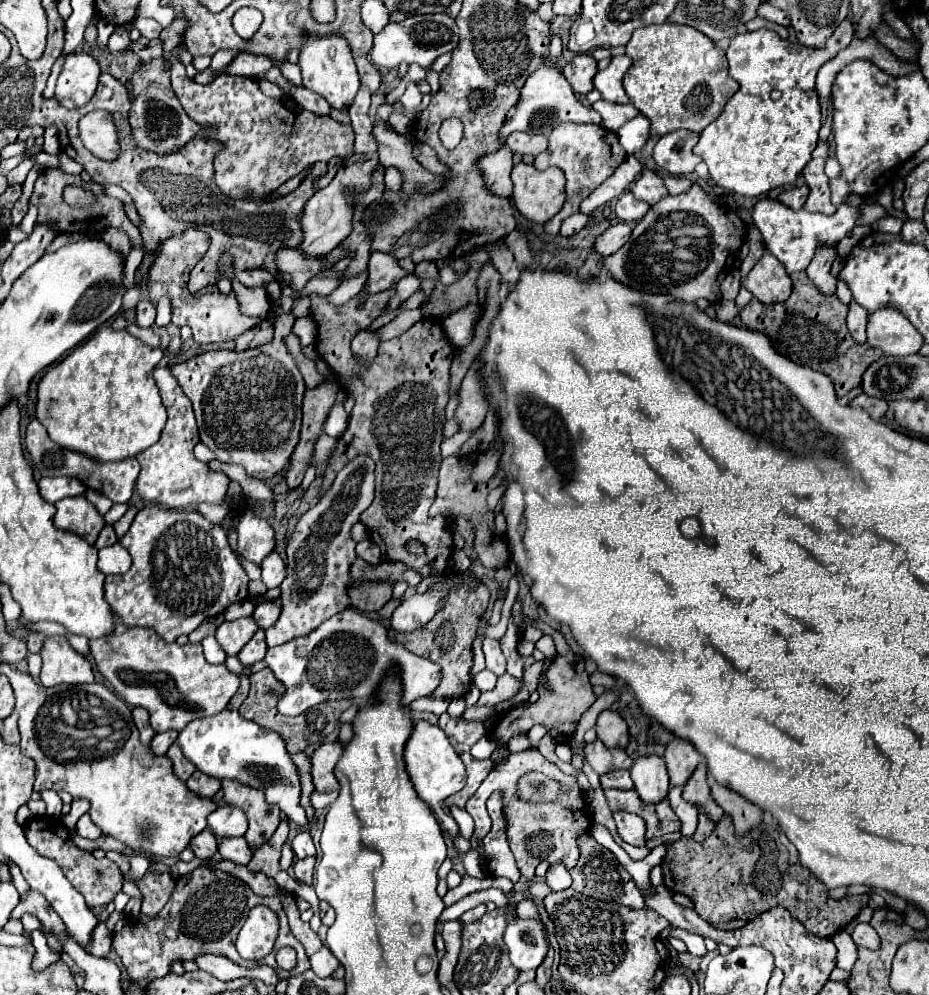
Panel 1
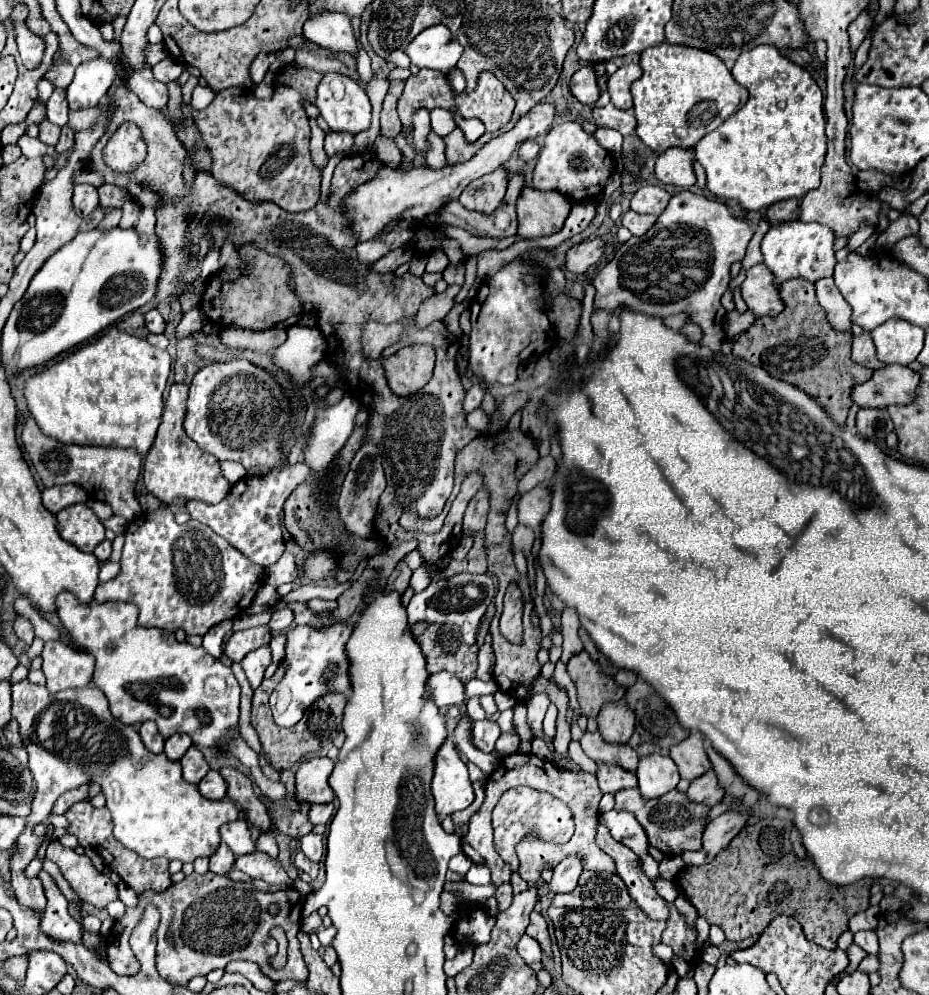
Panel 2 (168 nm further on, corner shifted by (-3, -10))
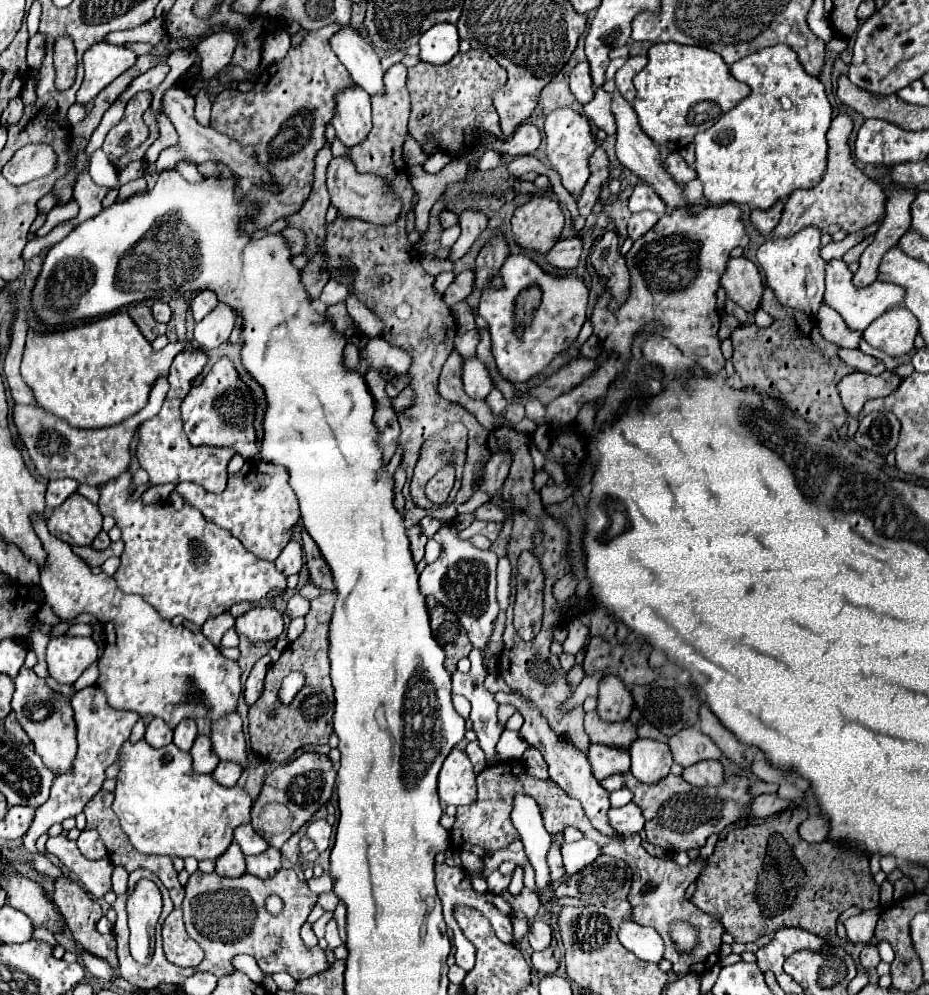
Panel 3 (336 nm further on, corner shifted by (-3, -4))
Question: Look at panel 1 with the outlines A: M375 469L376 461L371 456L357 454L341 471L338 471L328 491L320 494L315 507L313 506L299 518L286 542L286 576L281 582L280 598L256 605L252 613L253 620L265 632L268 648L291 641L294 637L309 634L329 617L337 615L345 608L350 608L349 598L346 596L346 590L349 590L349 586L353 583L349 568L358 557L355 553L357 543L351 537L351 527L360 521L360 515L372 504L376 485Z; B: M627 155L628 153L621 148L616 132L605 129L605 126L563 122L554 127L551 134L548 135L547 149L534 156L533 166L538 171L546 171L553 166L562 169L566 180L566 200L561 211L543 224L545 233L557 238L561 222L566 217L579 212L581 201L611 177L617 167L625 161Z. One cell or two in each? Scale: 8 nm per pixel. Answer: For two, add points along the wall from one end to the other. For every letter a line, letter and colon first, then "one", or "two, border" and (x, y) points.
A: two, border (279, 599), (281, 610), (278, 617), (272, 624), (263, 629)
B: one

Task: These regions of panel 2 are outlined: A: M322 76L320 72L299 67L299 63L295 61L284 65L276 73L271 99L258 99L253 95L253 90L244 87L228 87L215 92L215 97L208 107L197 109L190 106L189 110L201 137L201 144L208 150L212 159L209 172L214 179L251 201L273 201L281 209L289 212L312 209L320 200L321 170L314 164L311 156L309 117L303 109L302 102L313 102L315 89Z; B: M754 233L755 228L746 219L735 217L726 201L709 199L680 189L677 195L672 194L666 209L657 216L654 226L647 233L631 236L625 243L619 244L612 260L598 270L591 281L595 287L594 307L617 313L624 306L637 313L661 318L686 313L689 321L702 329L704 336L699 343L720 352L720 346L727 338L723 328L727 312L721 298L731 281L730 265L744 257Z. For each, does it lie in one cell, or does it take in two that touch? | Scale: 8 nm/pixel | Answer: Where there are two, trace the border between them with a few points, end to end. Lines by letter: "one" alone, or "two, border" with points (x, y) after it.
A: one
B: one

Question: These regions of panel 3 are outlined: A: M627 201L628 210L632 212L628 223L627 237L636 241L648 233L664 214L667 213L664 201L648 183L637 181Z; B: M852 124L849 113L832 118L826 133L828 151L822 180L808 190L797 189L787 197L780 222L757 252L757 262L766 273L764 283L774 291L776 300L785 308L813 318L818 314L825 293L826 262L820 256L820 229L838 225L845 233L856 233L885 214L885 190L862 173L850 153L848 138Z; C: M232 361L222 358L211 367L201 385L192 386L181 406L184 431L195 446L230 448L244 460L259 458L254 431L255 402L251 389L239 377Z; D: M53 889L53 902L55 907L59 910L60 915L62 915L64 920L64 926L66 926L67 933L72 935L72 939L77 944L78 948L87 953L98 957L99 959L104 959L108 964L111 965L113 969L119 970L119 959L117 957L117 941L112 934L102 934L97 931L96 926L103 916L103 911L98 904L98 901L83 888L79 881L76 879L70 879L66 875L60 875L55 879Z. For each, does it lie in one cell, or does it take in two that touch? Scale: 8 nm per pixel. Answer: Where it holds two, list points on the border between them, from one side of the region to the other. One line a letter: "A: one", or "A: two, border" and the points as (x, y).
A: two, border (632, 214), (641, 210), (652, 210), (660, 216)
B: two, border (819, 229), (808, 225), (791, 236), (770, 237)
C: one
D: one

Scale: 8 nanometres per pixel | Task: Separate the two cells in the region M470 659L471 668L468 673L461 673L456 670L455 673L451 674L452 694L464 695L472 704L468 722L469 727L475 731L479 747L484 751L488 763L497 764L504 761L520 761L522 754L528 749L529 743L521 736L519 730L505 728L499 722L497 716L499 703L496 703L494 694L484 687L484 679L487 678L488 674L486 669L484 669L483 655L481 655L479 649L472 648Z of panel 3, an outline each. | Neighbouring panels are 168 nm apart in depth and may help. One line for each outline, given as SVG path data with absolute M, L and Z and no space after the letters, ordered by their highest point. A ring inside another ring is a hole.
M472 648L470 659L471 668L468 673L461 673L456 670L455 673L451 674L452 694L464 695L472 704L472 711L470 711L470 719L468 722L469 727L475 731L476 737L478 737L479 747L484 751L487 762L497 764L501 762L501 757L499 757L497 750L497 743L500 740L502 732L505 730L505 726L502 726L497 716L499 703L496 703L494 694L490 693L484 687L484 679L487 678L488 674L486 669L484 669L483 655L481 655L479 649Z
M505 728L497 743L497 750L499 757L501 757L501 762L520 761L522 754L528 747L529 743L521 736L521 732L509 728Z

